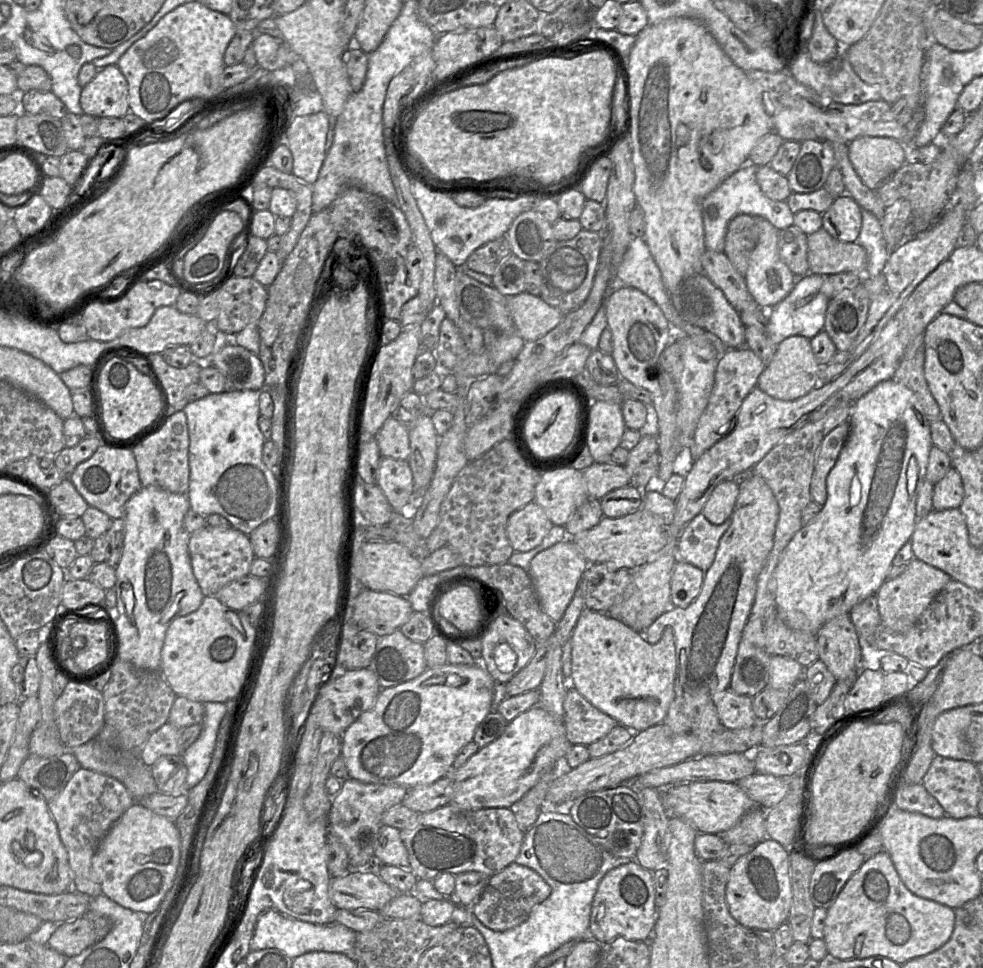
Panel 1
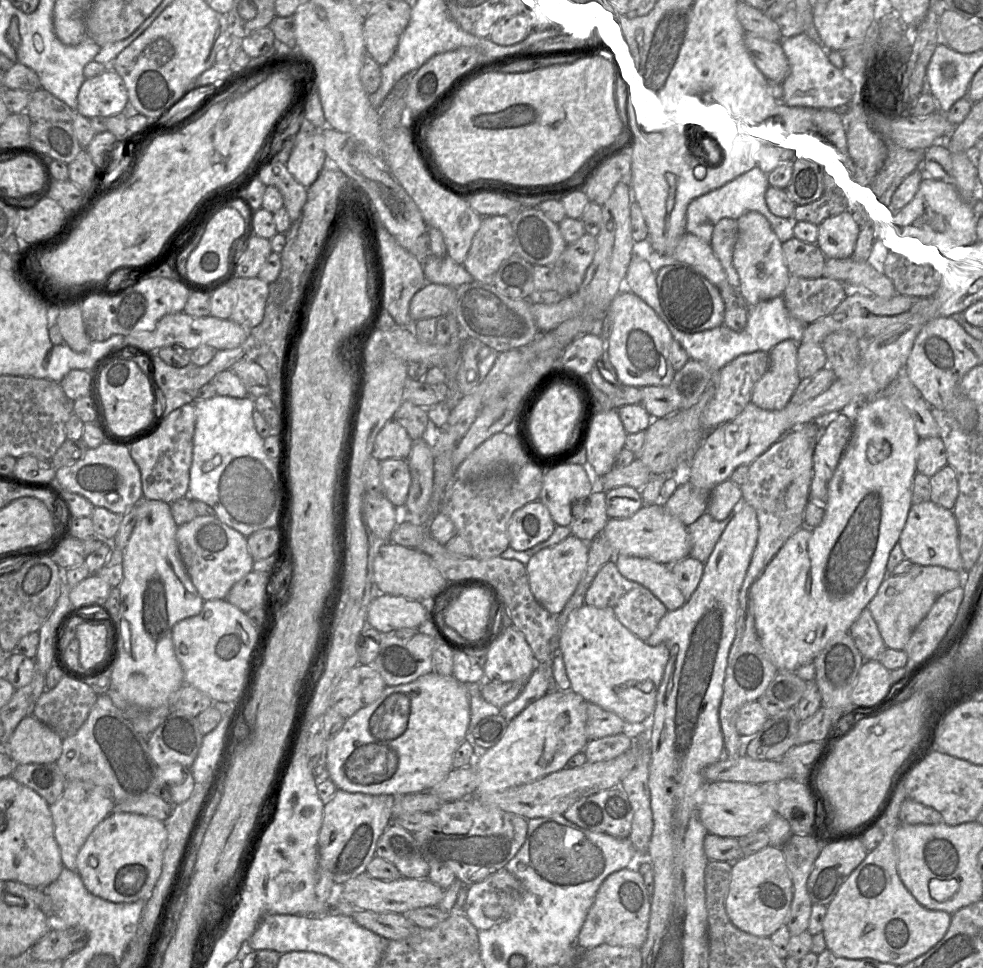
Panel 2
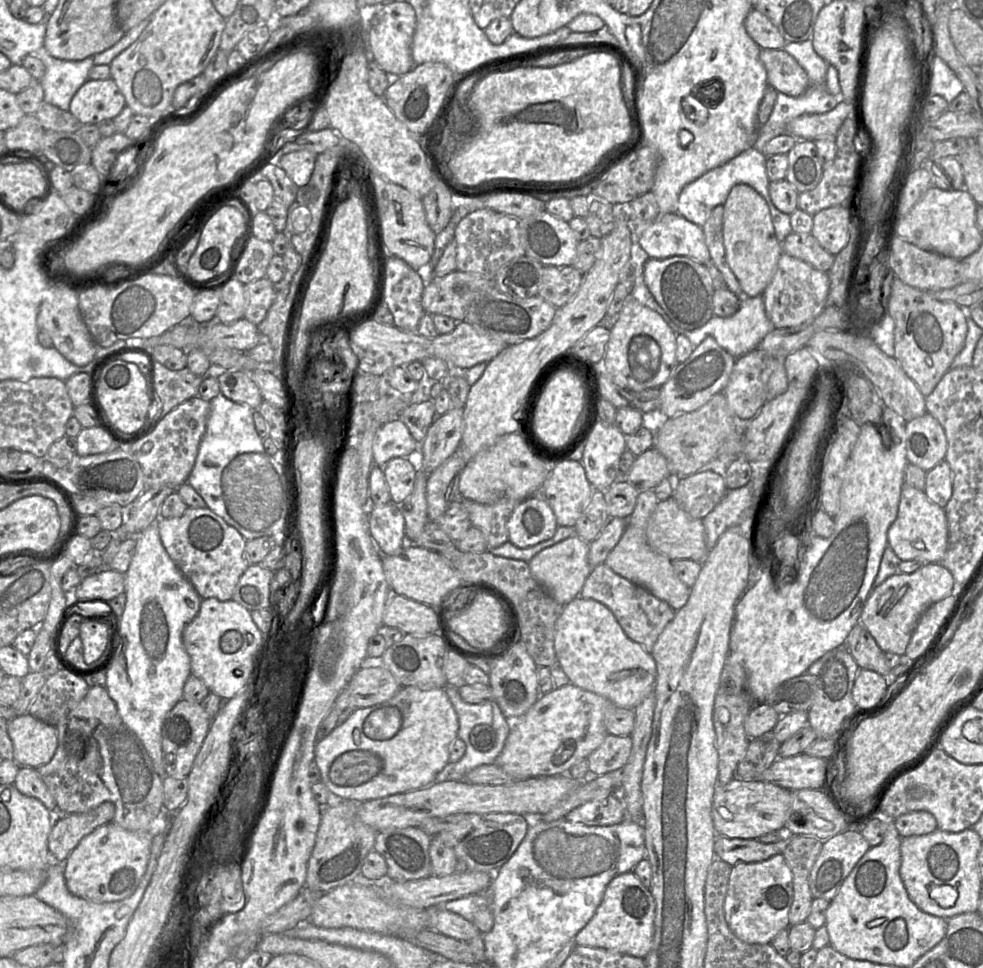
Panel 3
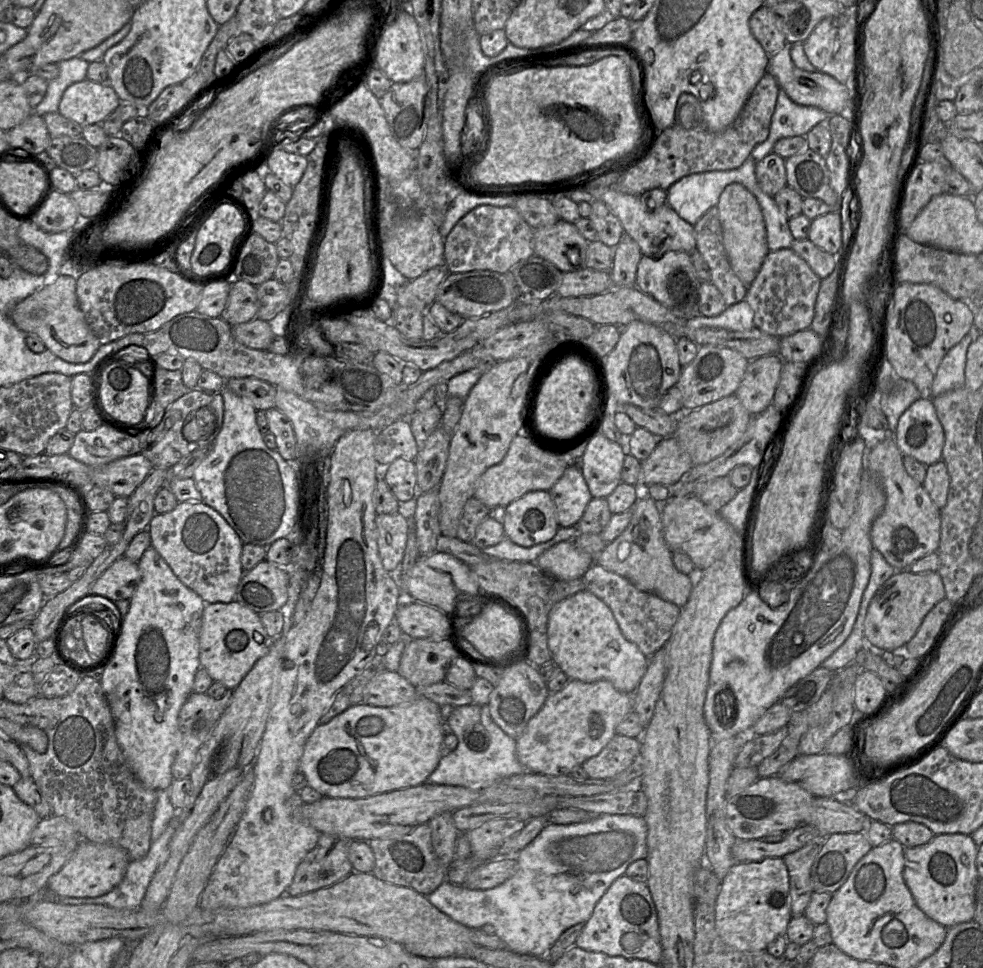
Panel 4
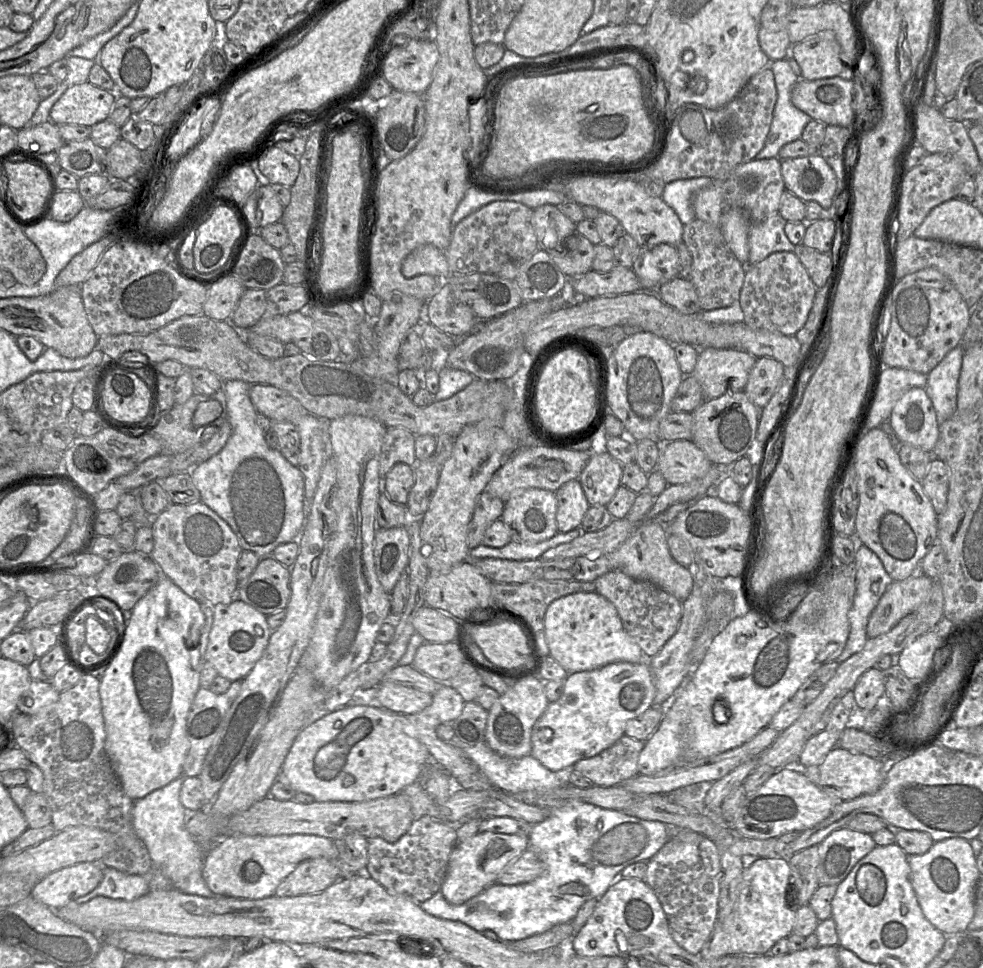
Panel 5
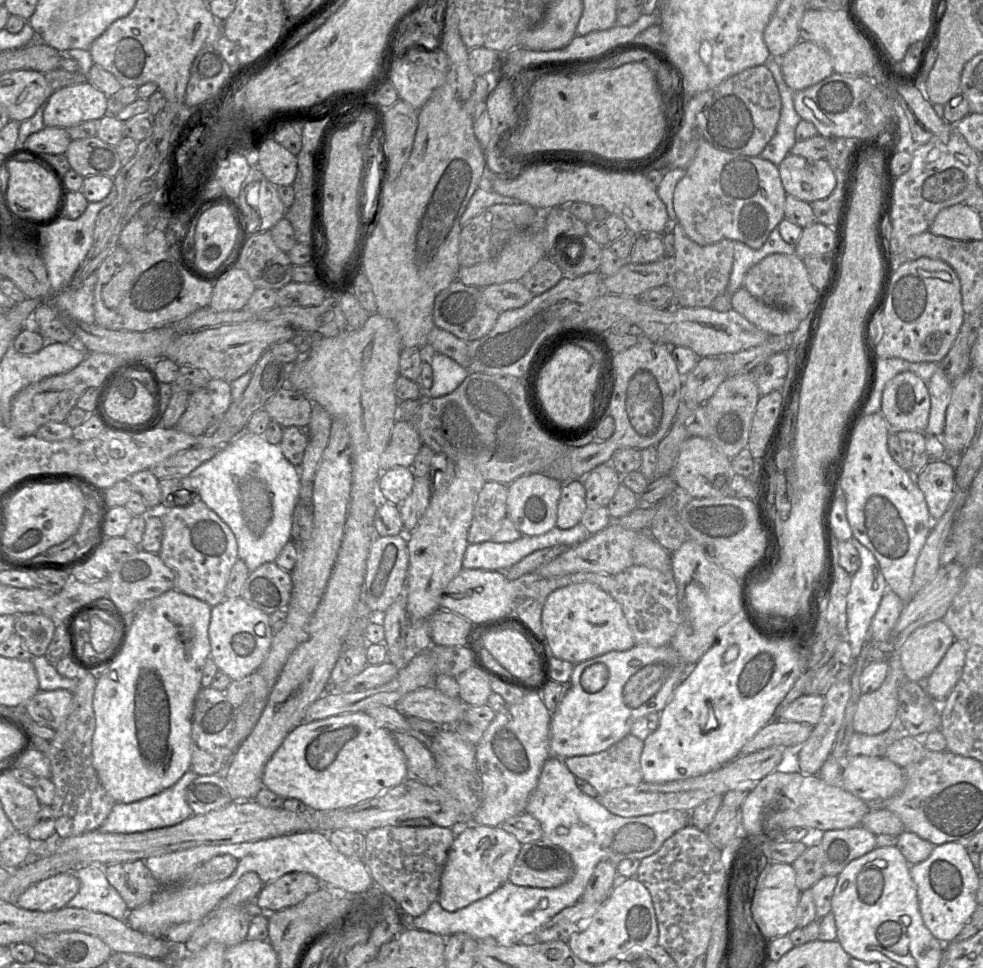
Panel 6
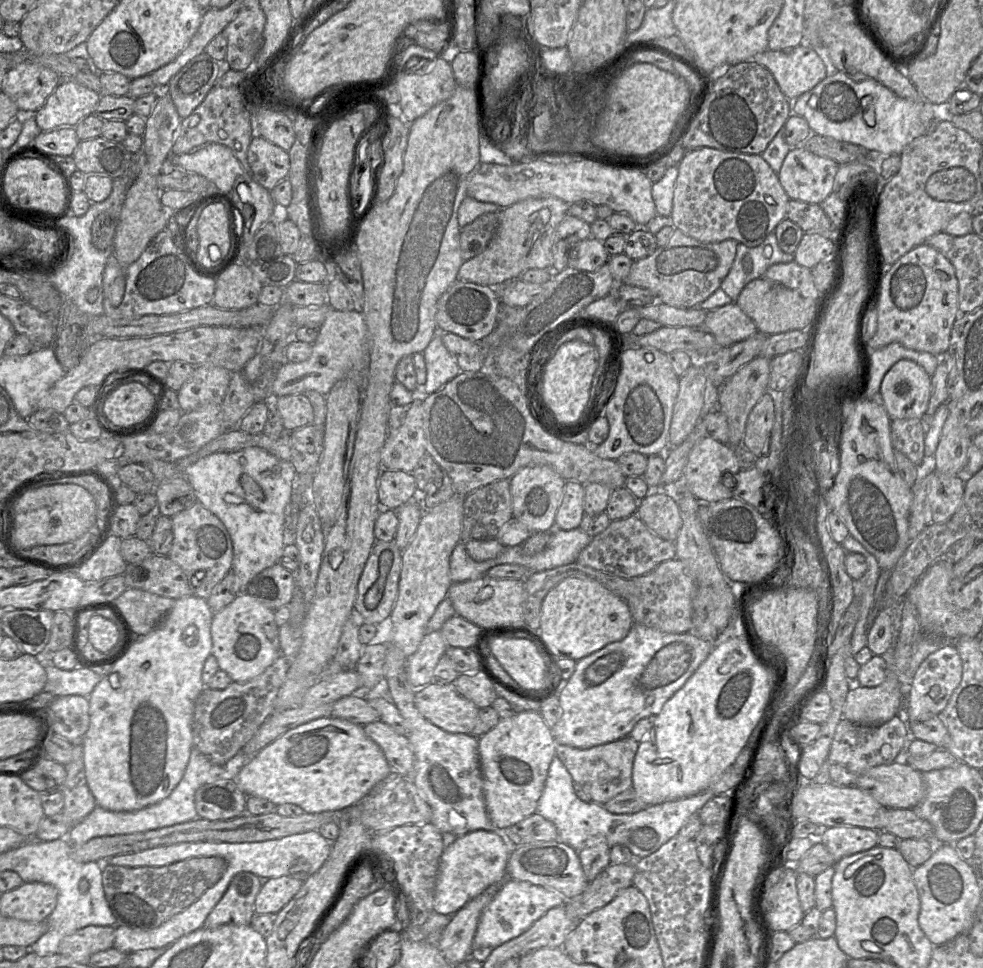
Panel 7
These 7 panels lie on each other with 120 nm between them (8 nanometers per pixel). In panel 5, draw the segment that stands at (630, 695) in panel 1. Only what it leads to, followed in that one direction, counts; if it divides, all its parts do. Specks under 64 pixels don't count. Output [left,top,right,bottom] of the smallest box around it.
[544,592,648,673]

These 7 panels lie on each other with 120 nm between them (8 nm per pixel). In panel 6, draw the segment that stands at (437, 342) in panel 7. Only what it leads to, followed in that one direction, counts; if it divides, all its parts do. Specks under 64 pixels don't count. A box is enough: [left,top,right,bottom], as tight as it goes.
[423,353,470,398]

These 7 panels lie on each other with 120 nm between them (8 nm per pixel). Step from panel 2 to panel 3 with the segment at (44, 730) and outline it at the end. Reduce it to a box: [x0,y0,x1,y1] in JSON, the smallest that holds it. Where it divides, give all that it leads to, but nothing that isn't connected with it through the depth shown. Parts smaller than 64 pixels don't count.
[7,714,58,768]

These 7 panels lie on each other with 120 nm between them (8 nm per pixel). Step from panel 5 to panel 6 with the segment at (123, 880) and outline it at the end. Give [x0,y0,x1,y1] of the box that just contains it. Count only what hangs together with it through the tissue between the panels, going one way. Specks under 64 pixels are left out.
[66,865,129,920]

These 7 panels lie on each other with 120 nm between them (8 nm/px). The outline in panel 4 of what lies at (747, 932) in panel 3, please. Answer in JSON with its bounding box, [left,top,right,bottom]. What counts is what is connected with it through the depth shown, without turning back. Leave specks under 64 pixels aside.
[715,857,792,951]

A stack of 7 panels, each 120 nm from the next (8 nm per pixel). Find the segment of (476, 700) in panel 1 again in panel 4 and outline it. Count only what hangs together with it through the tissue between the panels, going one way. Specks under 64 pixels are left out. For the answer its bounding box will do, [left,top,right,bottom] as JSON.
[299,696,454,798]

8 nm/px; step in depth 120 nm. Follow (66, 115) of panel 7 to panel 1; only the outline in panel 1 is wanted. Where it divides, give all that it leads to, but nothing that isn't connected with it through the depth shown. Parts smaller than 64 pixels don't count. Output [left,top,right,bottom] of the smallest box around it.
[80,64,130,118]

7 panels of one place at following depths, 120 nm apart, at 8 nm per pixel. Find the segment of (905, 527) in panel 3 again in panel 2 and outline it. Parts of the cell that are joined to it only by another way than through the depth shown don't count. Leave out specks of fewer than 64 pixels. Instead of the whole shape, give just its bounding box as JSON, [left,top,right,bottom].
[898,500,966,573]

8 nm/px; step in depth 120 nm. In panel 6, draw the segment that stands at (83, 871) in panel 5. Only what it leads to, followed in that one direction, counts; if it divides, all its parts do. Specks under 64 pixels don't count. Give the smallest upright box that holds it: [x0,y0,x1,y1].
[17,872,79,912]

